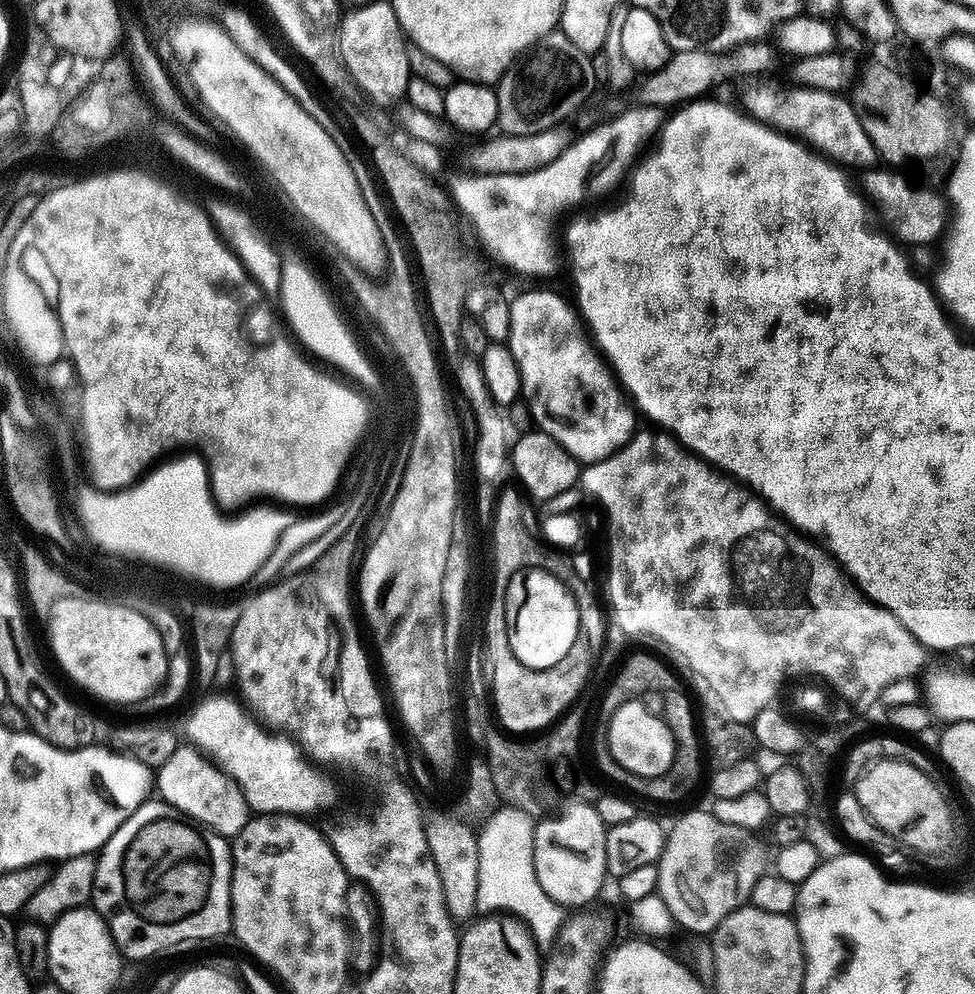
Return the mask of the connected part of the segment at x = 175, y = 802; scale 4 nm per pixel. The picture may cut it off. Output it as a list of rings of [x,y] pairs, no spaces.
[[[178,746],[174,754],[170,754],[170,759],[155,773],[154,788],[164,803],[174,806],[189,820],[208,828],[211,832],[217,832],[222,837],[234,838],[248,825],[250,809],[240,787],[191,746]]]

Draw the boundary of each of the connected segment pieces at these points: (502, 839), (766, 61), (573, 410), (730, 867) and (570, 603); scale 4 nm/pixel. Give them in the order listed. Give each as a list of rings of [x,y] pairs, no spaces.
[[[500,806],[483,824],[484,829],[481,827],[478,832],[477,913],[511,914],[528,929],[537,945],[555,944],[566,919],[566,909],[564,905],[554,902],[554,898],[542,890],[542,882],[538,882],[538,874],[534,870],[532,833],[537,821],[533,813],[524,807]]]
[[[752,41],[743,44],[731,53],[710,52],[702,50],[675,51],[658,71],[647,73],[643,77],[639,101],[659,108],[669,108],[687,103],[692,99],[703,97],[716,82],[732,77],[738,70],[748,68],[752,76],[767,72],[770,66],[771,45],[767,41]]]
[[[540,286],[514,298],[510,304],[510,334],[506,343],[514,354],[514,362],[518,362],[522,400],[534,424],[536,422],[535,427],[550,434],[550,438],[557,440],[574,459],[592,464],[614,454],[632,439],[638,428],[637,413],[626,399],[611,367],[590,343],[578,313],[569,301],[567,304],[558,293],[547,292]]]
[[[706,808],[684,813],[672,828],[669,827],[662,854],[656,864],[658,880],[655,894],[666,904],[677,929],[711,934],[720,925],[722,918],[726,918],[726,914],[745,907],[751,901],[754,882],[758,882],[758,878],[766,871],[764,848],[753,836],[749,829],[718,821]]]
[[[522,568],[510,578],[505,598],[510,650],[527,668],[546,670],[554,662],[562,662],[578,638],[579,606],[573,589],[571,592],[566,584],[543,568]]]

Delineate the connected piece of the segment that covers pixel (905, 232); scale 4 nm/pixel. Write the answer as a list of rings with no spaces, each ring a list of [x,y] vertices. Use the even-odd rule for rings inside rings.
[[[876,166],[871,170],[865,171],[864,176],[864,188],[862,192],[865,197],[880,211],[882,219],[888,223],[887,231],[891,233],[893,237],[901,245],[904,246],[915,246],[918,244],[927,244],[929,246],[935,245],[935,240],[945,235],[950,228],[950,204],[943,195],[940,196],[936,192],[931,192],[928,188],[915,188],[906,177],[903,176],[903,171],[893,170],[888,166]]]

